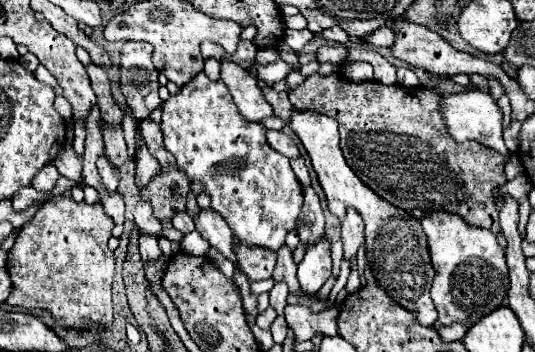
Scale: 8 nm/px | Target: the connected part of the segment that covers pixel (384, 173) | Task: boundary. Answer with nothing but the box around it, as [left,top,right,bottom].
[290,73,506,233]

